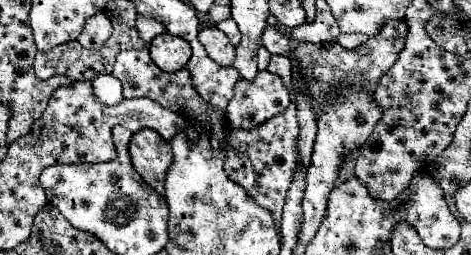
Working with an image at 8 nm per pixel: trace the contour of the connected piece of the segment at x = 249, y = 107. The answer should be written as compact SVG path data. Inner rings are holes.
M258 71L254 81L240 79L234 87L234 97L228 105L232 127L252 129L270 117L282 113L290 103L290 93L280 77L268 71Z

